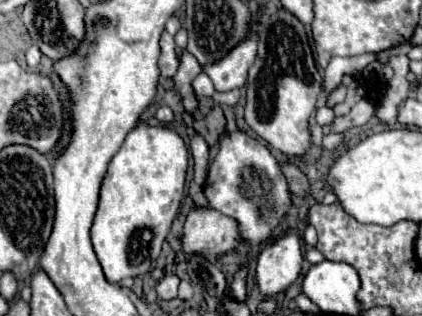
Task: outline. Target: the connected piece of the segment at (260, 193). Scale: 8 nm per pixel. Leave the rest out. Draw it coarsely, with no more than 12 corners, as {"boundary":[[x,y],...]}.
{"boundary":[[245,131],[209,165],[209,207],[261,243],[291,207],[277,159]]}

